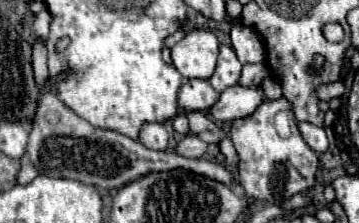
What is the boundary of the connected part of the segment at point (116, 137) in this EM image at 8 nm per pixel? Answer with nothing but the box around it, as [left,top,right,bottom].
[17,40,237,188]

